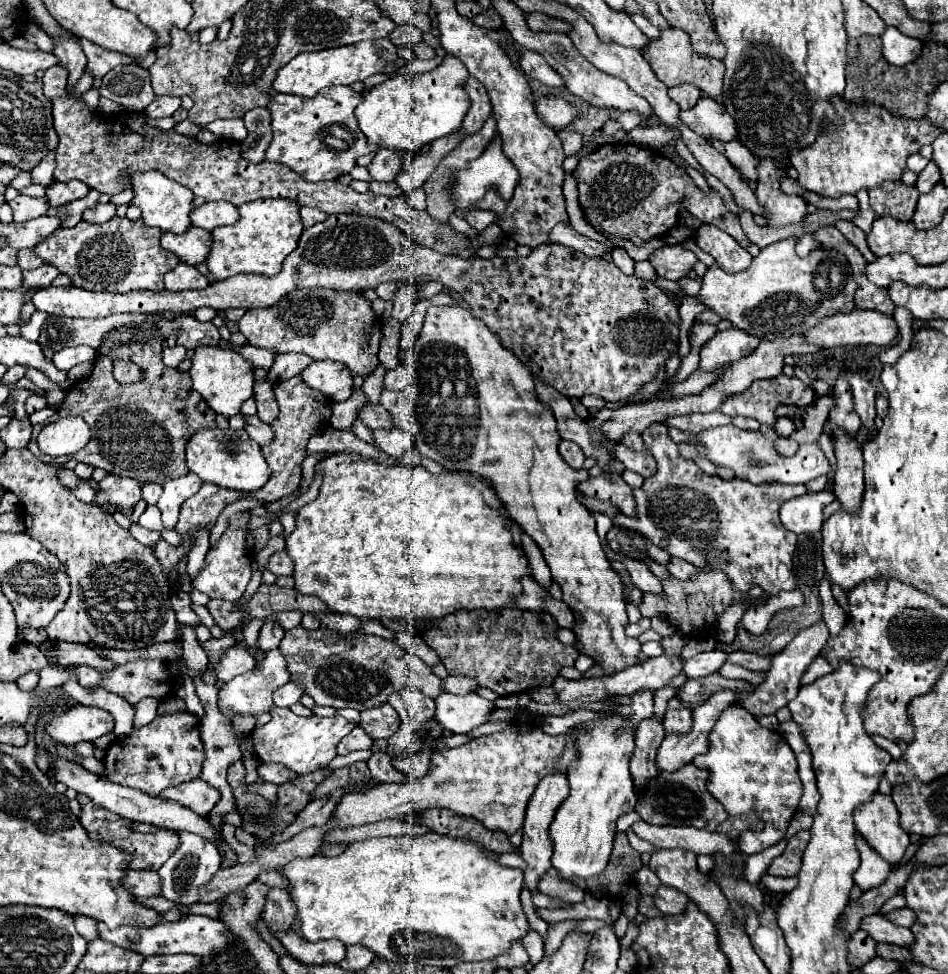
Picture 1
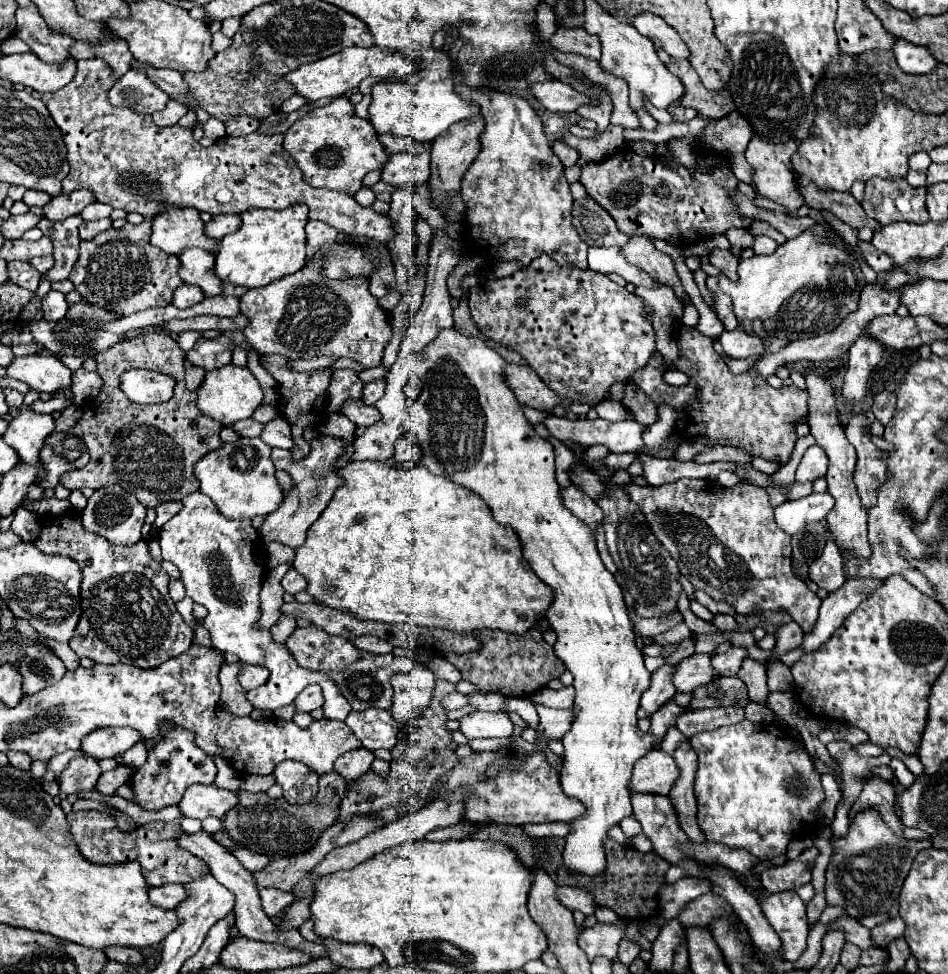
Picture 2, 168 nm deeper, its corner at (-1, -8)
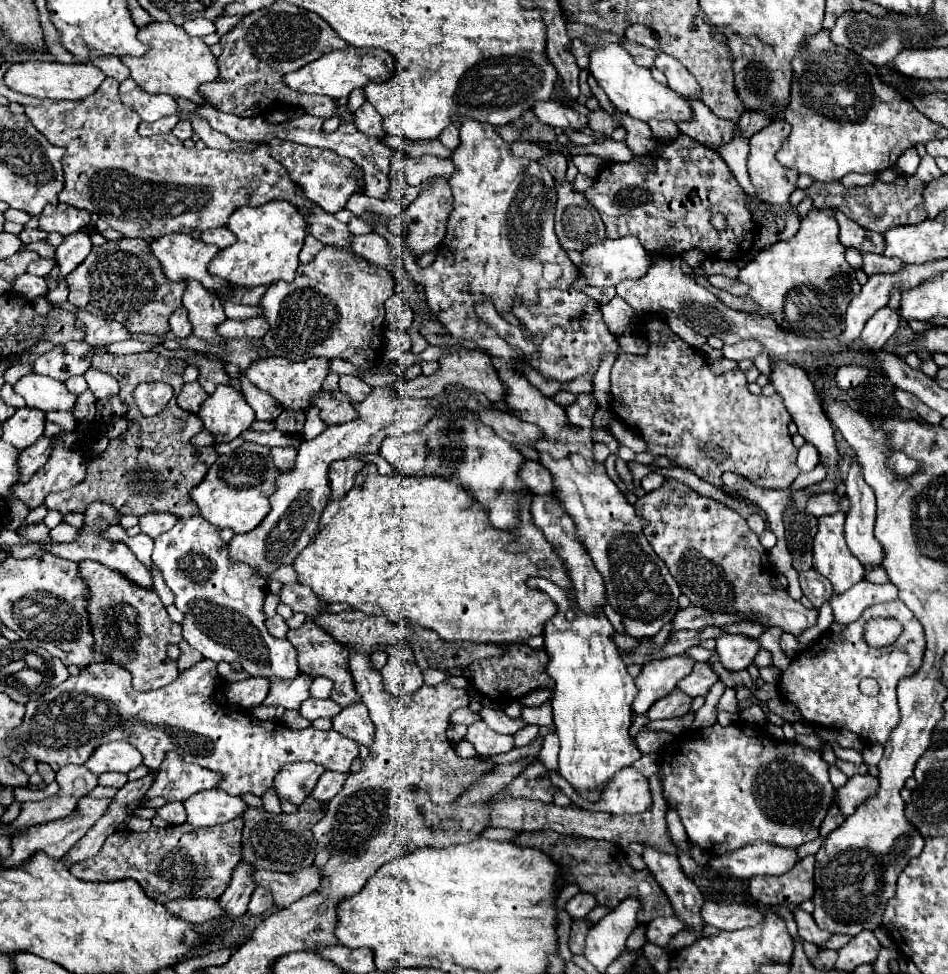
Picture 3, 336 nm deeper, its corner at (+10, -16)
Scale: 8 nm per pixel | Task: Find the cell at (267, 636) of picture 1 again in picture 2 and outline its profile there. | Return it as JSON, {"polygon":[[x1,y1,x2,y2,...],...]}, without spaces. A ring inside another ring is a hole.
{"polygon":[[281,616,275,624,273,624,273,628,269,630,271,632,271,636,273,636,273,640,275,642,285,642,287,638,289,638,289,634,295,630,295,618,291,618,291,616]]}

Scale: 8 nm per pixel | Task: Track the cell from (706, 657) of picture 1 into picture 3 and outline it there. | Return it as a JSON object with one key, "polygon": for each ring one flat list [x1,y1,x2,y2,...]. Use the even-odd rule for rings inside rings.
{"polygon":[[722,634,718,638,718,656,724,668,736,672,744,670,752,664,754,656,760,650,760,642,746,638,746,636,732,636,732,634]]}

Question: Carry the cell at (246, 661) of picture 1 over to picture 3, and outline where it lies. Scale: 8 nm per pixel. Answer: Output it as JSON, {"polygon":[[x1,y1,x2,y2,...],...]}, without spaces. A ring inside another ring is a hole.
{"polygon":[[248,678,242,682,232,682,226,686,226,698,240,708,260,706,268,696,270,682,266,678]]}

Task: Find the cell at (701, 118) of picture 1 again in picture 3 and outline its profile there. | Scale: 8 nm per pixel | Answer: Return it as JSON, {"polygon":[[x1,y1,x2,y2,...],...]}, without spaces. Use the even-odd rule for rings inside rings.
{"polygon":[[744,112,742,118,740,118,740,122,738,122,738,128,740,128,740,132,746,138,750,138,758,130,762,130,764,126,768,126,770,122,772,120,770,120,770,116,766,116,766,112]]}

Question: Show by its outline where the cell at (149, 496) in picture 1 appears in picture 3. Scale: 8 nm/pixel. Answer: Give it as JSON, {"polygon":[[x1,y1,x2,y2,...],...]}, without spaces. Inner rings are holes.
{"polygon":[[146,514,146,516,140,516,138,526,140,526,142,534,156,538,162,532,168,532,170,528,174,528,176,522,178,522,178,518,172,514]]}

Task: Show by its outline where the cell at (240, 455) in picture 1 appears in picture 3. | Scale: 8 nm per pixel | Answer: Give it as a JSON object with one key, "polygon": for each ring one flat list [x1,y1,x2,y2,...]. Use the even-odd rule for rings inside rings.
{"polygon":[[244,442,230,454,222,454,210,468,202,484,192,488,190,496,200,508,200,516,216,528,230,528,234,534,246,534,254,530,270,512,270,492,274,492,274,480,278,468,270,458,268,446]]}

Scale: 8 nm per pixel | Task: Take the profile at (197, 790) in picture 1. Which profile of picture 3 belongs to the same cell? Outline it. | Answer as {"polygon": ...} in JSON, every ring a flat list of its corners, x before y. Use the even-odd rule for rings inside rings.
{"polygon":[[204,790,188,800,184,800,184,808,188,812,188,824,192,826,216,826,230,822,246,810,246,802,242,796,230,796,220,790]]}

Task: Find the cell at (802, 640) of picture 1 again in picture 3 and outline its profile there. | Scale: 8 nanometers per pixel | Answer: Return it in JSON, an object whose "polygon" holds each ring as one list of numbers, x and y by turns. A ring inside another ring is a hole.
{"polygon":[[862,580,854,584,850,590,846,590,842,596,832,596,830,604,834,610,834,618,840,624,850,624,860,618,860,614,874,604,890,602,898,598,898,588,888,584,872,584,868,580]]}

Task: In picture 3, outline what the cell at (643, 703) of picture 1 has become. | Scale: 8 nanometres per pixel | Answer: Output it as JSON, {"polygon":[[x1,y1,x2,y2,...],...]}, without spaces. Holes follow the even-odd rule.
{"polygon":[[678,654,672,658,662,658,662,660,650,660,644,664,640,676,636,678,636,688,638,696,632,704,632,708,638,714,646,714,648,708,668,692,672,692,682,680,682,676,690,674,690,668,694,668,696,660,690,658,688,654]]}

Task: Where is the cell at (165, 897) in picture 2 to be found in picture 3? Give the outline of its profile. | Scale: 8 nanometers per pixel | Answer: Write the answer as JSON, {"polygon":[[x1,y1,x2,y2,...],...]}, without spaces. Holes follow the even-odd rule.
{"polygon":[[198,898,198,900,172,900,166,904,166,908,176,914,182,920,194,922,194,924,204,924,204,922,212,922,218,920,220,916,224,916,224,912,220,912,220,904,218,900,210,900,210,898]]}

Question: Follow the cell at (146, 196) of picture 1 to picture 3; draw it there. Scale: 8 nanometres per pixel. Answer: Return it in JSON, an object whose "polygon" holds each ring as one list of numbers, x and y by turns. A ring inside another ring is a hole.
{"polygon":[[172,234,172,236,162,236,158,240,154,240,150,244,154,256,160,260,164,274,172,280,172,282,182,282,182,280,196,280,200,282,204,288,208,288,208,292,216,294,218,298,222,296,230,296,230,292,236,288,234,284,226,282,226,280,218,280,216,276,210,276,208,272,208,264,210,260,218,254,218,246,208,246,202,240,194,240,190,234]]}

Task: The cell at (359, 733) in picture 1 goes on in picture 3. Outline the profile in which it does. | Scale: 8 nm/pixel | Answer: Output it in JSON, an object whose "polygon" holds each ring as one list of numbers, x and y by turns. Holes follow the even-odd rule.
{"polygon":[[324,772,320,776,316,788,310,792,310,796,316,798,318,802,330,802,342,790,346,776,348,774,340,774,340,772]]}

